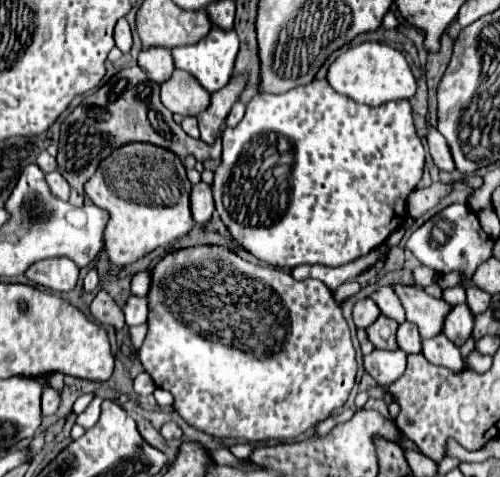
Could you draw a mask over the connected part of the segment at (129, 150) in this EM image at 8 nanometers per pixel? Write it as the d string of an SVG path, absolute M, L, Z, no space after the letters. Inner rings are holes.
M128 142L100 162L84 190L96 206L112 214L104 234L106 254L118 266L126 266L160 246L168 246L194 228L190 210L192 184L182 158L172 150L148 142Z

